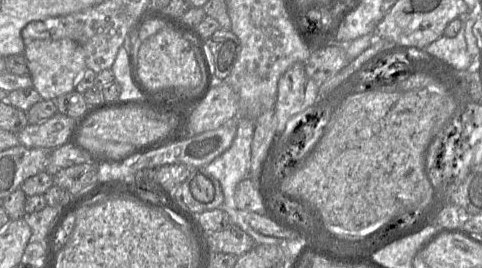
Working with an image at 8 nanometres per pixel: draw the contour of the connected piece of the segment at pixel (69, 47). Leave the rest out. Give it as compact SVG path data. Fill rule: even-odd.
M68 38L60 40L35 39L24 42L23 55L27 60L29 75L34 88L42 99L56 100L59 96L75 90L79 78L87 68L85 51L79 43Z

